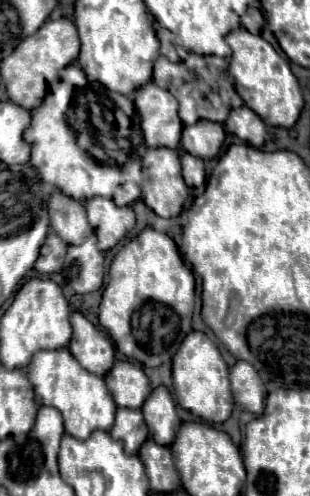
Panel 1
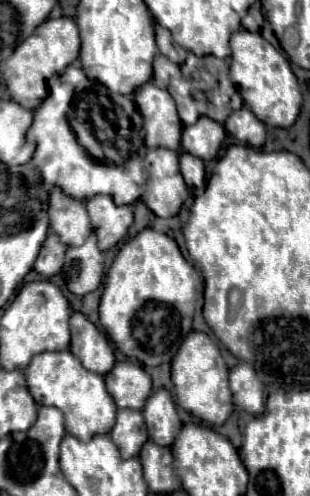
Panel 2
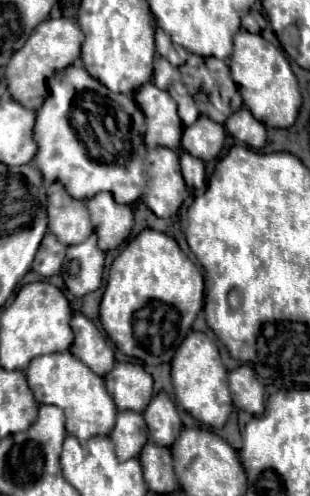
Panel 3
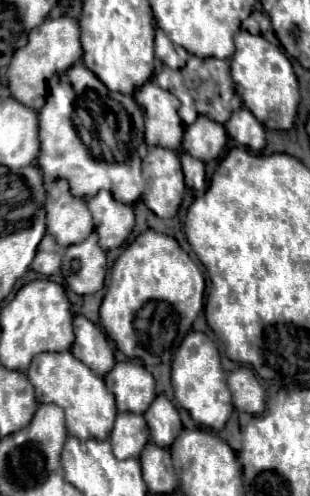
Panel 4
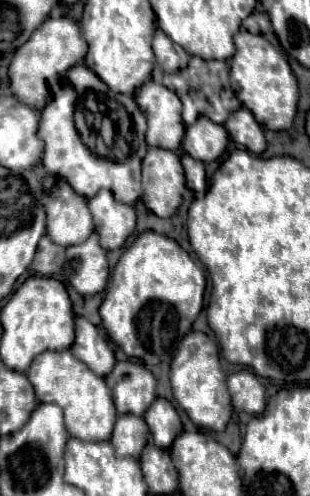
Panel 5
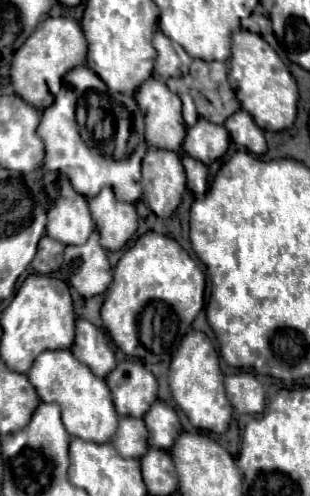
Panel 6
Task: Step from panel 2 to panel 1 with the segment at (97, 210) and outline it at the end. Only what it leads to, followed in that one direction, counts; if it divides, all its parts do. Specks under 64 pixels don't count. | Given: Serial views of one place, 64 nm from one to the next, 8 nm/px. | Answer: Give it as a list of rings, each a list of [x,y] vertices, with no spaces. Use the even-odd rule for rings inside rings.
[[[94,197],[86,202],[85,207],[102,252],[114,248],[136,224],[134,210],[130,206],[118,208],[108,198]]]

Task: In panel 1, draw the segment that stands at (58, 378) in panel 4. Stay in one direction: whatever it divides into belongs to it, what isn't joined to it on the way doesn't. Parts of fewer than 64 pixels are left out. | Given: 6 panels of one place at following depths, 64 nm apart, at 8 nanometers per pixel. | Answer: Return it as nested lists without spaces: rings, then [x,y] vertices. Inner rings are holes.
[[[68,348],[40,350],[28,364],[28,378],[34,386],[34,396],[40,406],[52,406],[60,410],[64,418],[64,428],[70,436],[86,440],[94,430],[110,430],[114,424],[116,404],[104,384],[102,376],[84,370]]]

